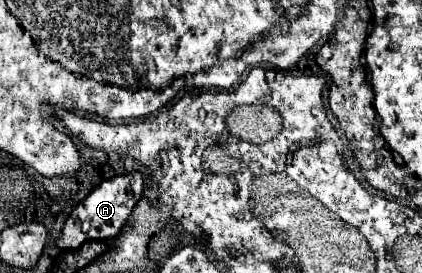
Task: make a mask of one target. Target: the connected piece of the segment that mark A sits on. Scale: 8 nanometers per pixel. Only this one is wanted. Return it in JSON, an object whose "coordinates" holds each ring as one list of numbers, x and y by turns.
{"coordinates":[[129,172,101,182,67,218,63,226,63,236,57,240,59,248,79,248,87,240,103,240,117,236,129,220,135,204,143,198,143,190,145,182,141,172]]}

